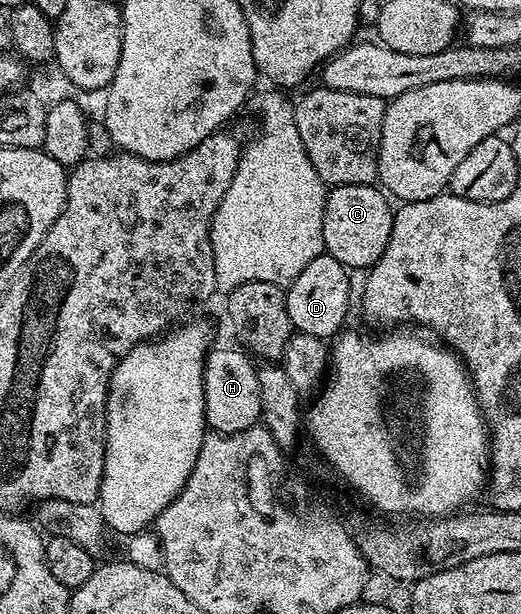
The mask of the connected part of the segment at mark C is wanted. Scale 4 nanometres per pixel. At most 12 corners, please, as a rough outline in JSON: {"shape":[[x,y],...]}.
{"shape":[[376,184],[332,186],[324,252],[350,271],[387,251],[395,209]]}

